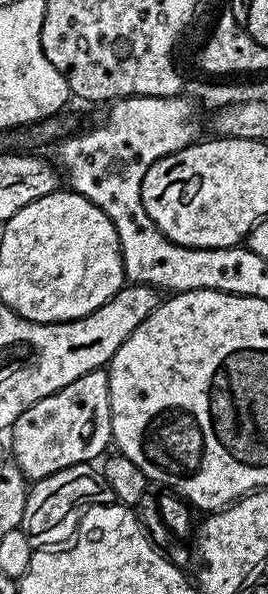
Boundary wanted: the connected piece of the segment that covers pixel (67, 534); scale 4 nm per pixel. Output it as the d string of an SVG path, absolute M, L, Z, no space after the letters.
M78 463L38 480L28 490L21 529L29 537L32 548L55 549L74 540L79 524L83 522L84 511L115 502L113 489L109 489L109 481L105 481L102 470L91 463Z

